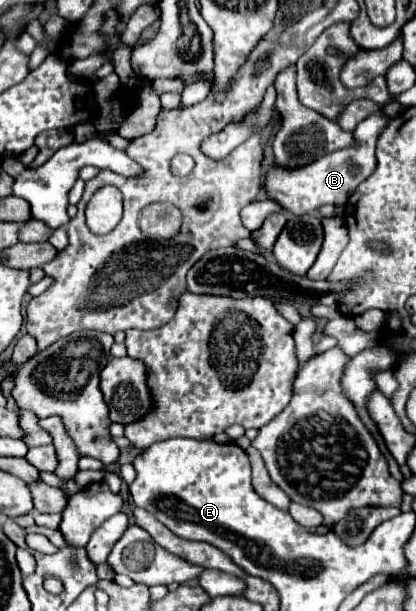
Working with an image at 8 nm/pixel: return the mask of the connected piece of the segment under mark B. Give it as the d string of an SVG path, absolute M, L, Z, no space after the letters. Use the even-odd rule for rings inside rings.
M380 107L376 113L370 113L364 121L360 121L356 125L354 135L356 135L358 145L354 145L350 149L340 149L340 151L328 153L328 155L320 157L316 163L296 167L296 169L286 169L286 167L274 165L266 173L264 191L268 193L268 197L272 201L282 205L282 209L286 209L292 215L316 211L324 203L346 203L348 197L356 191L356 187L368 175L372 175L372 171L376 169L374 151L376 151L376 143L378 143L380 133L384 131L384 127L388 127L388 121L390 121L390 117Z

